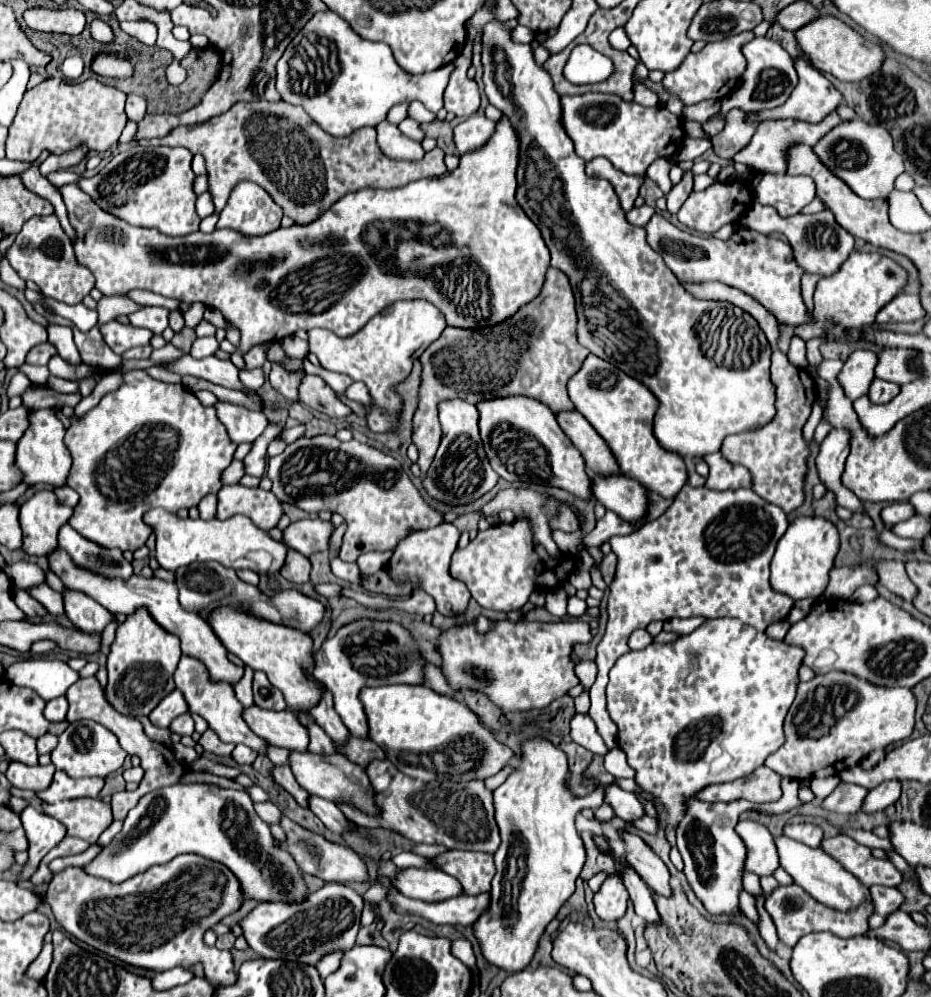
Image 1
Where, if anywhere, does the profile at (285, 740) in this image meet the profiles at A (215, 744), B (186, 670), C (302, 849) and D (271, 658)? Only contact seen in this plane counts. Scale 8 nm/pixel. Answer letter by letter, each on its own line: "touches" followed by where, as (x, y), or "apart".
A: apart
B: touches (253, 730)
C: apart
D: touches (291, 710)

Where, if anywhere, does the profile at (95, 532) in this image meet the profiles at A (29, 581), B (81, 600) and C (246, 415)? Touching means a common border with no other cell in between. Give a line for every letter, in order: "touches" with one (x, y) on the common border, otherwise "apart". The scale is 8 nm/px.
A: apart
B: apart
C: touches (225, 426)

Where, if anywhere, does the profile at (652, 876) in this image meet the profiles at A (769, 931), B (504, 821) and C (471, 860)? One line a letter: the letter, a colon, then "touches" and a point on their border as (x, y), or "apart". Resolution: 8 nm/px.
A: apart
B: apart
C: apart

